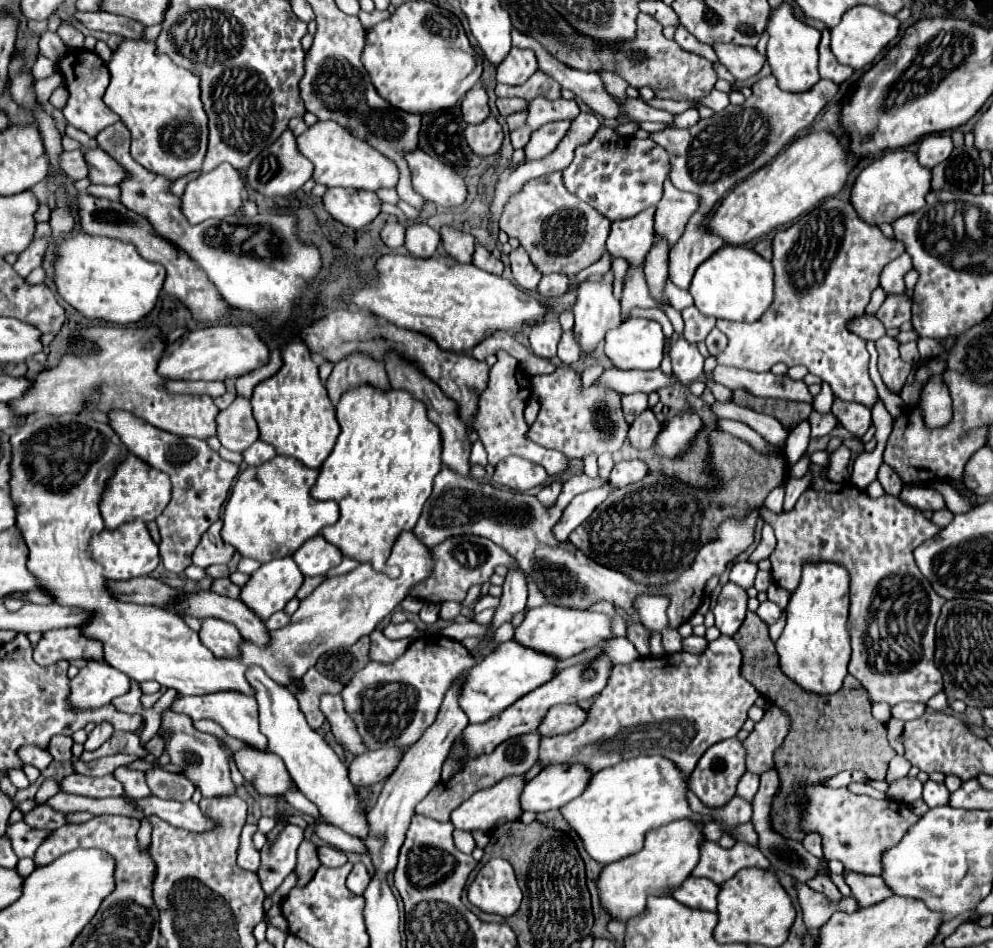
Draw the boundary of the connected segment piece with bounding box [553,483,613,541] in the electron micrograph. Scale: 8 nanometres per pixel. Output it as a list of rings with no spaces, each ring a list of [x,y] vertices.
[[[607,483],[607,485],[601,487],[601,489],[591,489],[591,491],[587,491],[587,493],[577,495],[577,497],[563,509],[563,515],[561,515],[559,523],[553,527],[553,537],[555,537],[557,541],[567,541],[569,533],[571,533],[577,525],[581,525],[581,523],[593,513],[593,509],[595,509],[599,503],[603,503],[603,499],[611,493],[611,489],[613,489],[613,485]]]

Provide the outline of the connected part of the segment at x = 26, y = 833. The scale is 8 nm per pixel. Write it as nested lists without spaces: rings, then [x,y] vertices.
[[[17,821],[17,823],[7,825],[7,837],[9,837],[11,847],[17,857],[33,857],[35,849],[41,845],[41,841],[47,835],[49,835],[49,831],[33,829],[25,821]]]

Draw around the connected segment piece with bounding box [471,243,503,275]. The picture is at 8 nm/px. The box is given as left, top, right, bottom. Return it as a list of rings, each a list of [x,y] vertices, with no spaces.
[[[477,243],[475,247],[475,253],[473,253],[473,261],[471,261],[475,267],[483,269],[483,271],[489,271],[493,275],[501,275],[503,273],[503,263],[499,259],[495,259],[483,245]]]

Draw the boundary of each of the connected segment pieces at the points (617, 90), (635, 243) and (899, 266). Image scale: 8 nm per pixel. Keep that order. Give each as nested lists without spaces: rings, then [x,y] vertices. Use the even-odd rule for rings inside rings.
[[[599,73],[601,77],[603,77],[603,83],[605,83],[605,87],[607,87],[607,91],[617,99],[617,101],[625,101],[627,99],[627,95],[625,95],[625,89],[627,89],[627,83],[621,79],[621,77],[617,77],[615,73]]]
[[[655,207],[641,211],[639,215],[623,221],[615,221],[611,225],[611,233],[607,239],[607,251],[611,257],[623,257],[631,265],[641,265],[647,249],[655,239]]]
[[[903,253],[901,257],[897,257],[895,261],[891,261],[883,273],[881,273],[881,287],[887,293],[903,293],[905,291],[905,283],[903,283],[903,275],[911,269],[911,257],[907,253]]]

